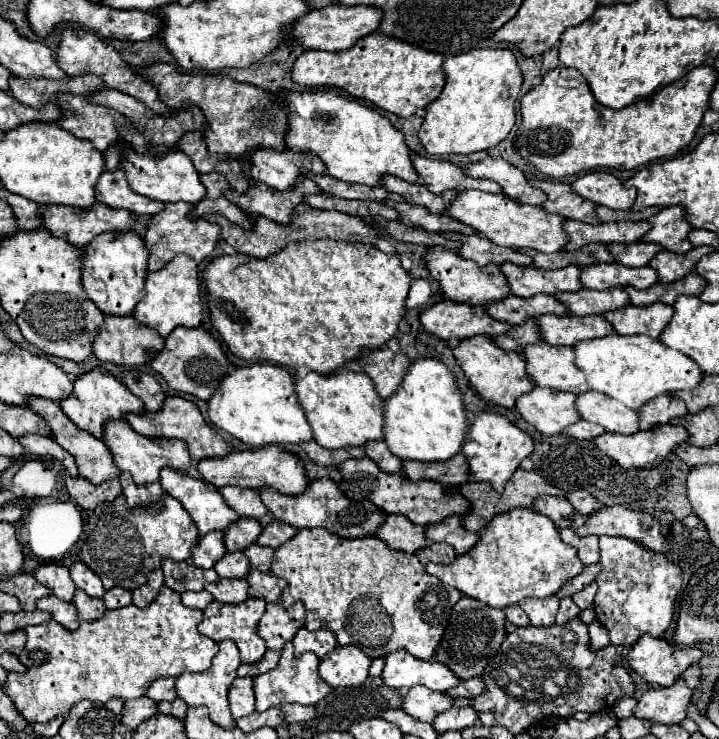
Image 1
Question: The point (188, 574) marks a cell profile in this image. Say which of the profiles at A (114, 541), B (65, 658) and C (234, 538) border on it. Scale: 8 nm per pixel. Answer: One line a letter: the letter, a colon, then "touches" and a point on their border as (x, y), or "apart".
A: touches (173, 560)
B: touches (172, 588)
C: apart

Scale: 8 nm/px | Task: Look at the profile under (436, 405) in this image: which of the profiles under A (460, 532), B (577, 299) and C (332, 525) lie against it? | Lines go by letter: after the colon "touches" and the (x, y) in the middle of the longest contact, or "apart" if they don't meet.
A: apart
B: apart
C: apart

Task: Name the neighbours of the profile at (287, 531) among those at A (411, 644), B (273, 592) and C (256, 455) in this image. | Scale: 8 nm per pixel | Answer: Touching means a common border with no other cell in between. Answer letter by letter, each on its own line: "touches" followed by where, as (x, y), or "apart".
A: touches (288, 540)
B: apart
C: apart

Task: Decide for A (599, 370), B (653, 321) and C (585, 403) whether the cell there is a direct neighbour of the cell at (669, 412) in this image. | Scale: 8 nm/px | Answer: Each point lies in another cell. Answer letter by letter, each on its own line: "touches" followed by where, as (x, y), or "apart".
A: touches (653, 398)
B: apart
C: touches (638, 421)

